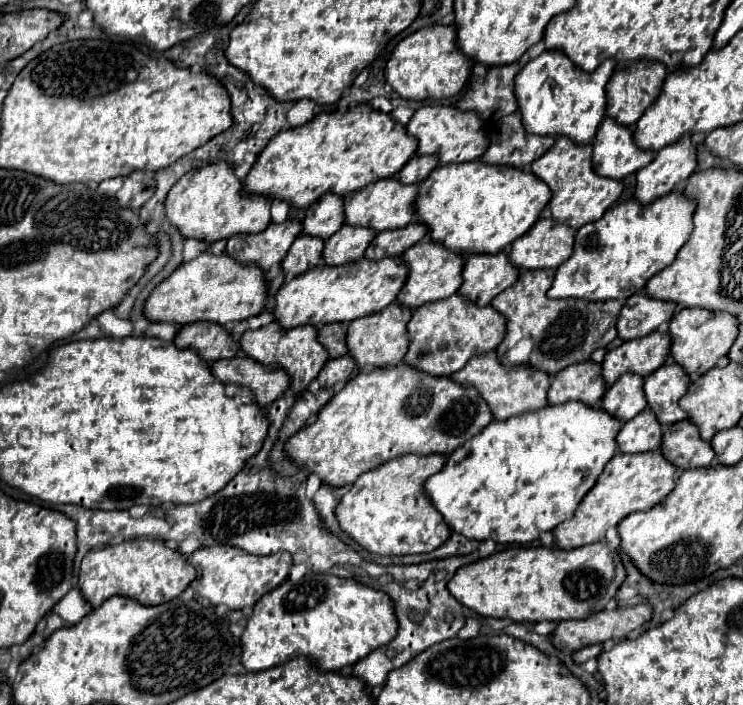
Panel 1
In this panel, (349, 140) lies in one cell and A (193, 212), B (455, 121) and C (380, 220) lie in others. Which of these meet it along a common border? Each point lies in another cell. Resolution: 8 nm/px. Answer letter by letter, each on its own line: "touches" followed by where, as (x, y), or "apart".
A: touches (254, 193)
B: touches (414, 137)
C: touches (370, 183)

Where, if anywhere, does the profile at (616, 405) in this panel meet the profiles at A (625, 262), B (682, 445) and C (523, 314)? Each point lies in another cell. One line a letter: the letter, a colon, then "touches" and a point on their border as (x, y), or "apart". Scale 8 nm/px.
A: apart
B: apart
C: apart

